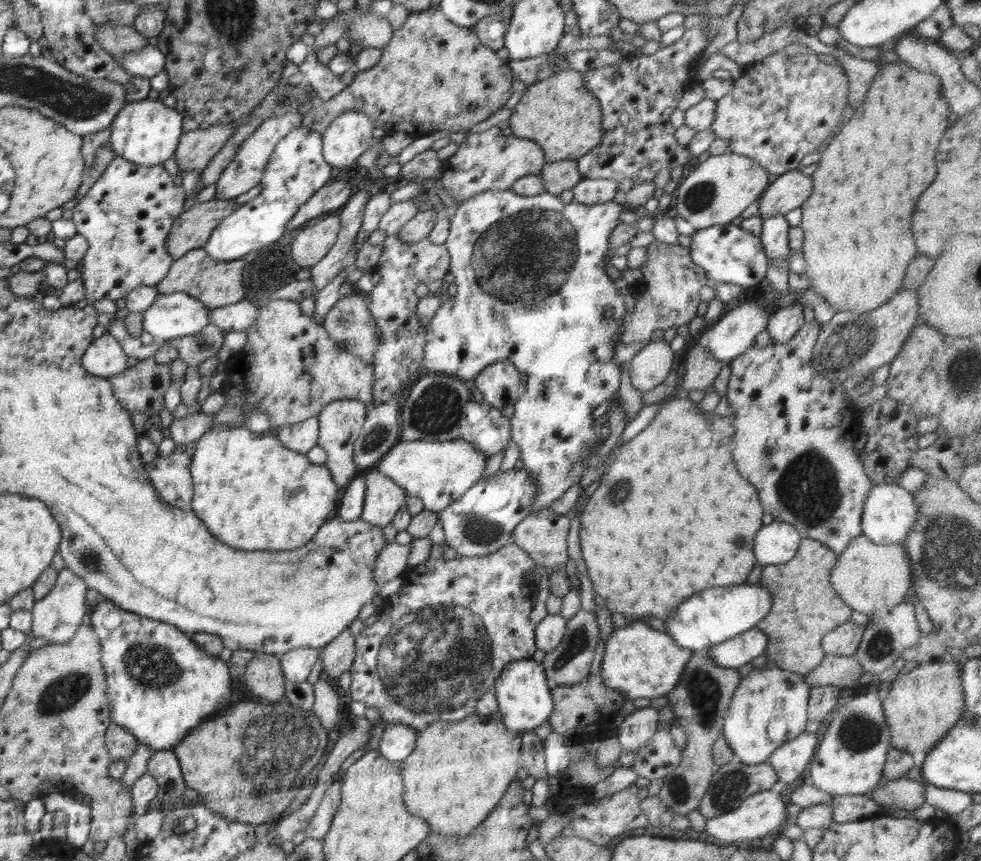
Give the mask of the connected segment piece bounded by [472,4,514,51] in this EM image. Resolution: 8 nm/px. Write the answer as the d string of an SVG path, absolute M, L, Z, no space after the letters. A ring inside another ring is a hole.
M513 5L499 13L492 13L480 19L473 27L480 43L487 48L498 51L504 47L504 35L513 15Z

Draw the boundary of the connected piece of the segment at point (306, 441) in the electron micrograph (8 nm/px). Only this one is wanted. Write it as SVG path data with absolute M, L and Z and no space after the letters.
M316 417L309 420L282 426L276 438L286 449L306 454L318 445L319 421Z

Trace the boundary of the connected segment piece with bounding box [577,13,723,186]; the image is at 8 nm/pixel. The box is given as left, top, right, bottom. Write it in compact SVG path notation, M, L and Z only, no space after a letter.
M704 15L709 22L709 29L703 27L703 23L686 29L678 42L666 47L661 47L658 52L647 53L636 57L626 57L624 61L612 66L602 66L596 70L583 73L584 86L600 103L603 114L603 135L601 143L588 153L577 159L578 172L584 179L612 179L620 184L621 180L628 178L634 186L642 181L652 181L659 168L674 170L676 166L684 166L692 159L689 149L680 145L674 137L676 127L670 123L670 115L674 112L682 95L690 88L689 72L696 62L700 60L706 46L717 34L717 26L722 20L722 15Z

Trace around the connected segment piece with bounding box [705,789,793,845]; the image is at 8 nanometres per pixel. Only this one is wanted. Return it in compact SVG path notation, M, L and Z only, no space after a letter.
M770 789L752 794L734 810L707 819L705 832L714 836L714 838L718 838L718 840L736 845L736 840L751 841L754 838L763 838L774 831L781 830L792 819L792 816L790 810L786 807L786 803L784 803L784 797Z

